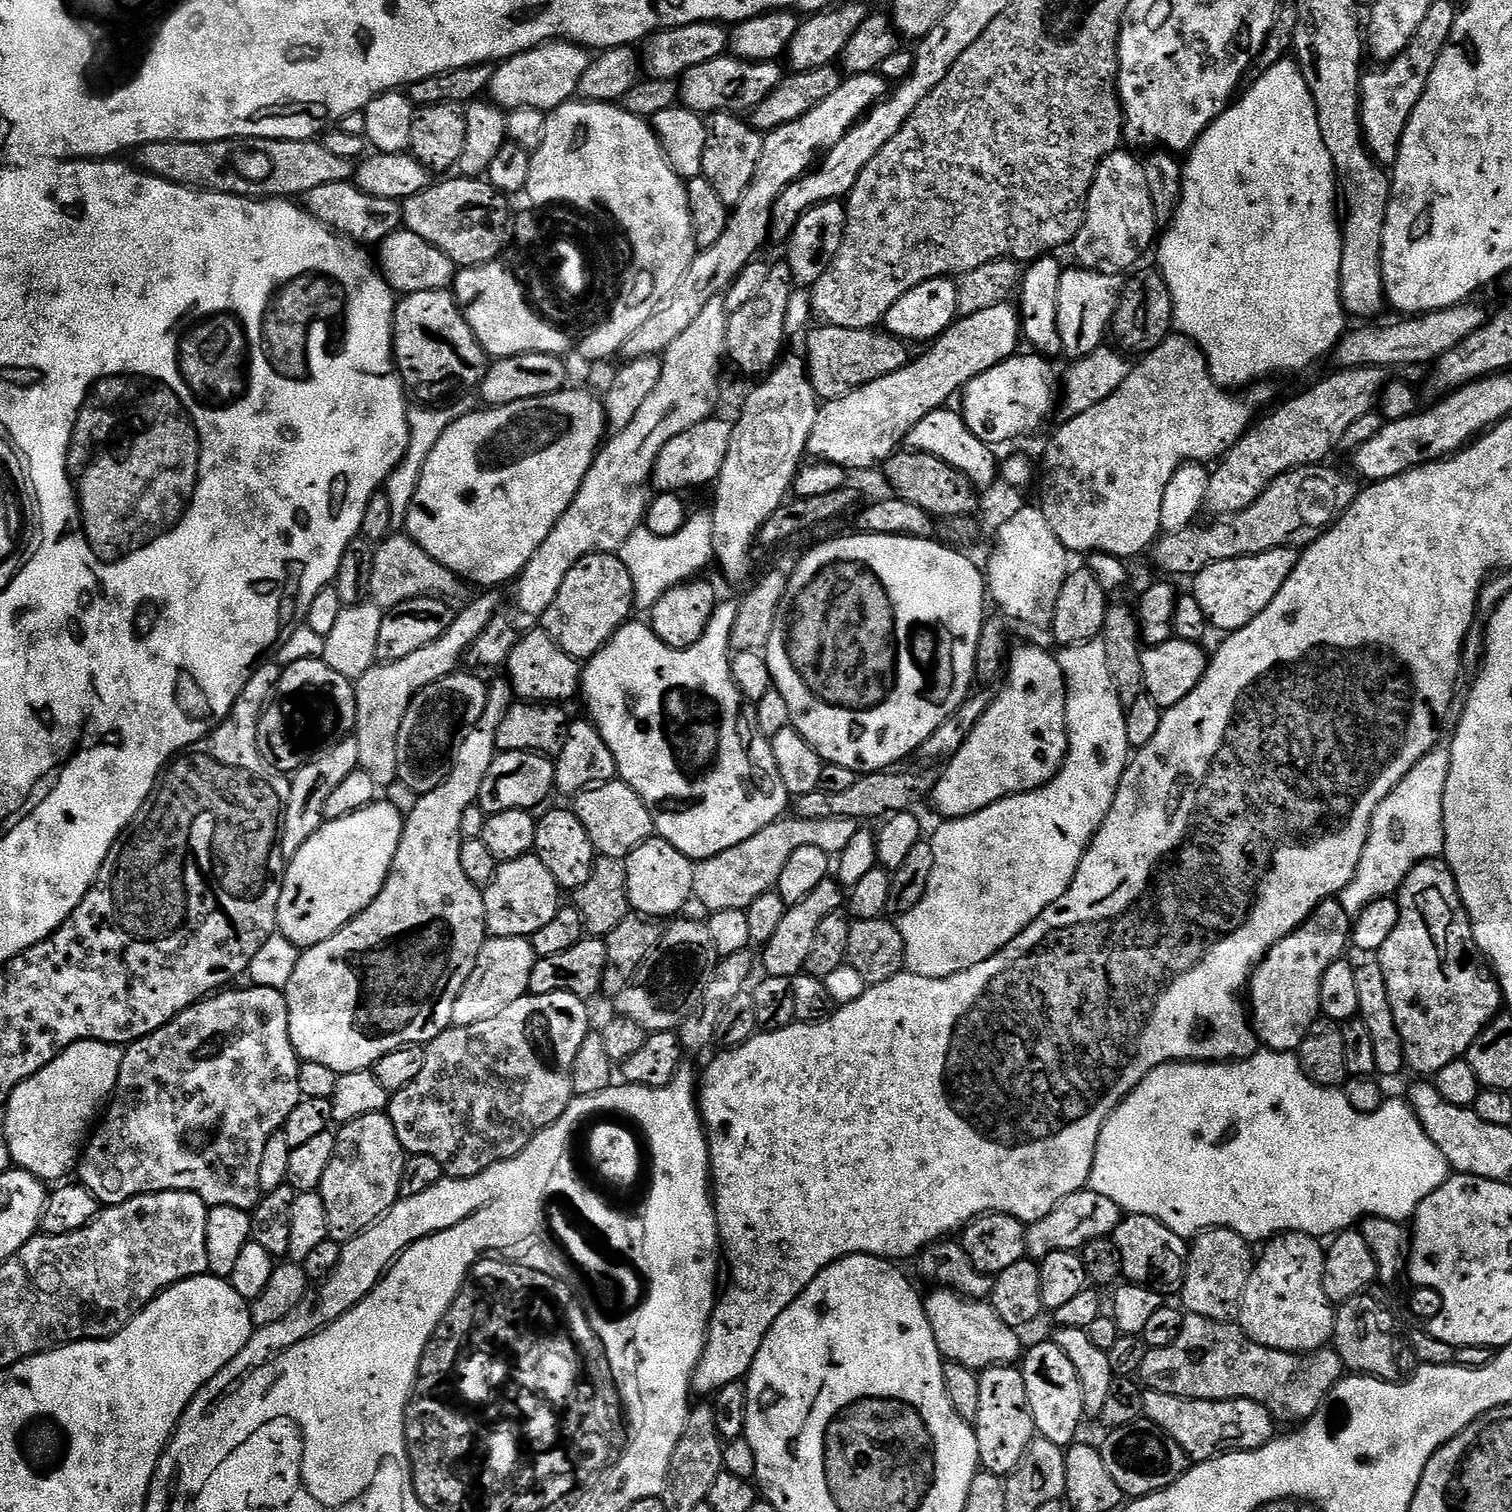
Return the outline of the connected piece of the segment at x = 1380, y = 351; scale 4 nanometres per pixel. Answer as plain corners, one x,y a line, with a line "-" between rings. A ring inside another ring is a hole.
1465,302
1456,304
1452,308
1443,308
1437,312
1426,312
1422,316
1409,316
1400,318
1397,324
1388,324
1385,328
1356,328
1345,331
1340,337
1339,344
1334,349
1334,357
1336,356
1337,365
1340,368
1357,368
1358,366
1378,366
1379,368
1387,368
1395,370
1396,367
1411,369
1413,366
1432,366
1439,360
1442,354
1446,354
1450,350
1454,350
1454,346
1458,346
1458,342
1464,342
1466,338
1470,338
1470,334
1474,334
1474,330
1478,330
1483,324
1487,324
1490,316
1484,313
1484,308
1477,302

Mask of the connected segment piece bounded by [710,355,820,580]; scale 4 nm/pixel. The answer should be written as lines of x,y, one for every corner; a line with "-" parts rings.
785,355
763,377
762,382
744,400
740,408
740,417
732,424
730,450
726,450
726,462
717,478
714,491
716,501
712,504
710,519
712,521
712,555
715,563
720,563
724,576
728,580
744,580
752,572
752,547
758,544
758,537
766,518
778,510
792,492
792,480
802,467
808,450
810,430
820,413
820,404
812,384
808,380
806,360
803,355

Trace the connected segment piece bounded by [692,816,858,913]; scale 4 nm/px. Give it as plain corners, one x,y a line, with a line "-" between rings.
781,818
770,826
758,830
754,838
746,838
746,842
738,842
730,850
718,854
709,860
701,860
694,867
694,886
692,895
695,903
708,908
709,913
718,910
747,909
762,894
773,891
782,874
782,866
790,859
790,854
798,850
798,846
818,846
818,850
829,854
839,854
850,846
850,838
858,830
857,821
850,818
818,818
817,820
801,820
799,818

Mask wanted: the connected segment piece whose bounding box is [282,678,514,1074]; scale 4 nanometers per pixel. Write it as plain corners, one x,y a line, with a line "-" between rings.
500,678
500,680
491,681
488,684
486,710
482,710
482,718
478,718
478,726
474,726
470,730
470,734
466,734
466,738
462,738
462,742
452,753
448,777
434,790
423,793
417,799
414,810
410,810
404,816
404,829
402,830
402,838
398,842
398,850
394,854
392,872
386,878
378,898
374,898
374,902
370,902
370,906
366,906
366,910
358,913
345,928
338,930
330,938
326,938
326,942
318,942
301,951
298,966
294,966
294,974
290,974
290,982
286,982
286,986
282,989
288,1007
290,1042
301,1061
318,1062
329,1070
334,1070
337,1074
369,1070
378,1062
378,1058
382,1058
399,1048
426,1046
431,1040
438,1038
438,1034
442,1034
447,1028
453,1027
454,1002
458,1002
458,994
462,990
462,986
466,986
466,978
470,978
470,970
474,970
474,962
478,962
478,954
486,939
484,893
474,886
474,882
470,882
470,878
466,878
466,874
462,871
462,862
458,862
462,839
460,834
462,814
466,814
468,807
480,799
482,781
486,778
486,770
490,770
494,758
498,755
496,751
498,722
502,722
502,718
506,718
508,708
513,703
514,693
507,679

